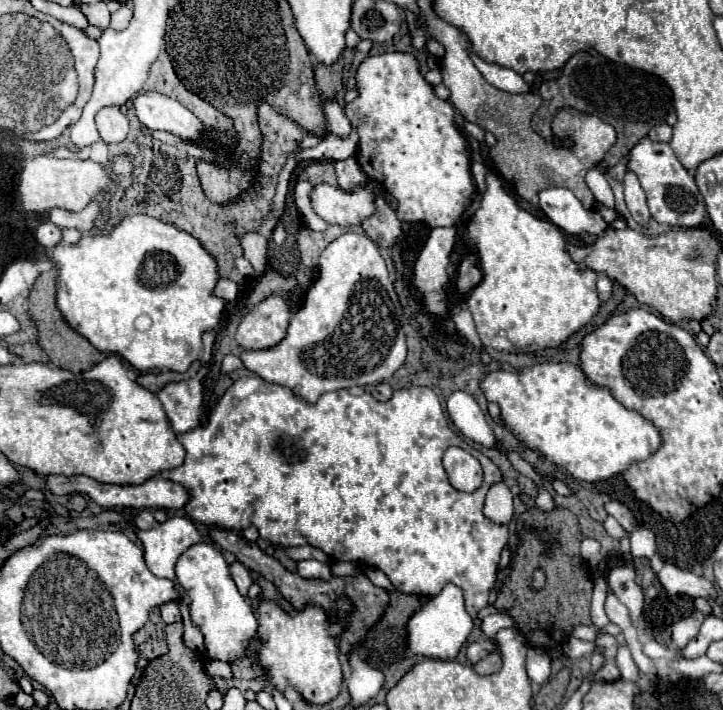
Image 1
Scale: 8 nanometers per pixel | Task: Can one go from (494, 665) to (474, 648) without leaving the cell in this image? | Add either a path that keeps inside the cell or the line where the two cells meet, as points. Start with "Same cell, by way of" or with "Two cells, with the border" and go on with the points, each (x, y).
Two cells, with the border (472, 664), (478, 663), (481, 659), (483, 659), (483, 657), (486, 657), (487, 655), (489, 655), (489, 653), (492, 653), (494, 647)

